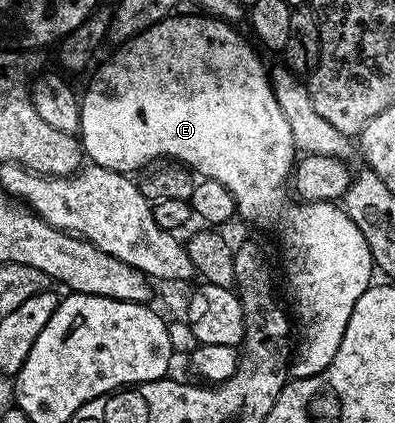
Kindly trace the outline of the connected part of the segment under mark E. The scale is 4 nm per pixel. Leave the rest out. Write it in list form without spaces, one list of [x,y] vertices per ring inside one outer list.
[[[178,16],[165,17],[131,41],[119,44],[115,48],[118,50],[93,70],[94,78],[86,94],[83,92],[80,97],[82,152],[89,164],[127,175],[137,174],[149,161],[159,157],[173,157],[205,180],[224,183],[234,197],[239,218],[274,229],[282,248],[282,269],[286,272],[286,289],[290,292],[289,308],[296,322],[296,348],[292,353],[289,376],[301,379],[320,375],[328,363],[336,359],[340,339],[344,339],[348,319],[352,319],[352,307],[356,307],[356,299],[370,288],[370,276],[376,273],[368,243],[364,243],[360,227],[348,219],[341,204],[286,201],[288,189],[282,184],[291,180],[296,164],[292,127],[288,127],[288,119],[284,119],[280,105],[276,103],[267,66],[262,66],[258,58],[259,50],[253,44],[250,46],[234,30],[237,28],[233,24],[217,17]]]

